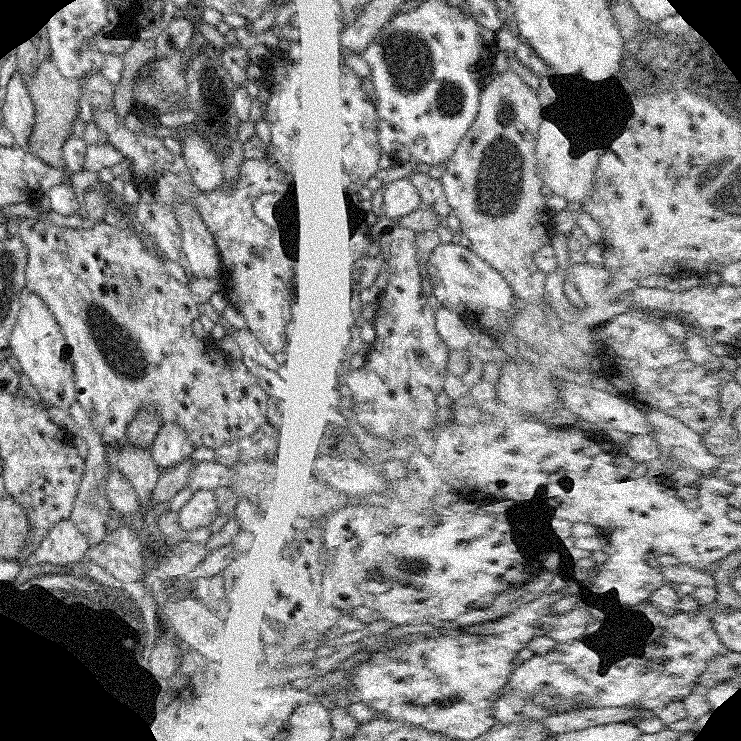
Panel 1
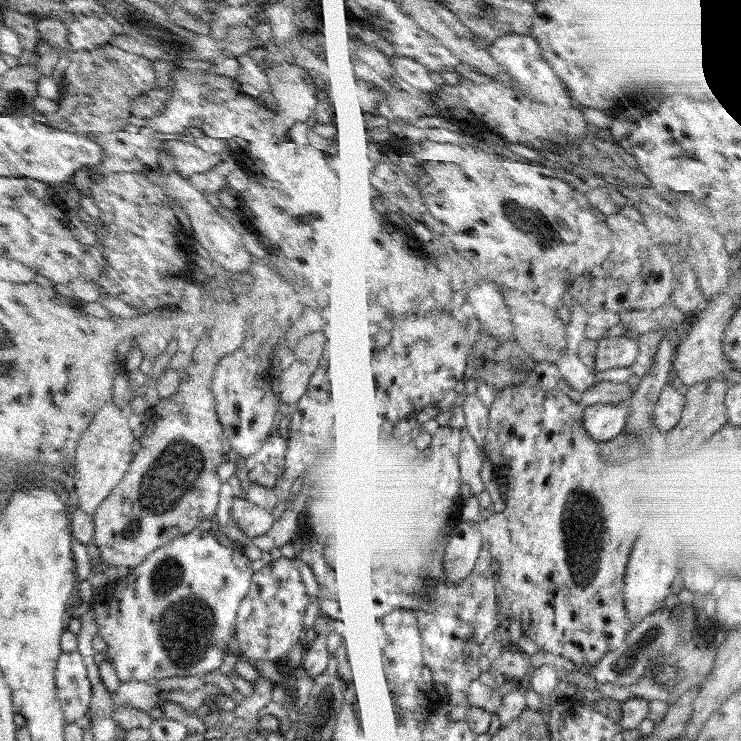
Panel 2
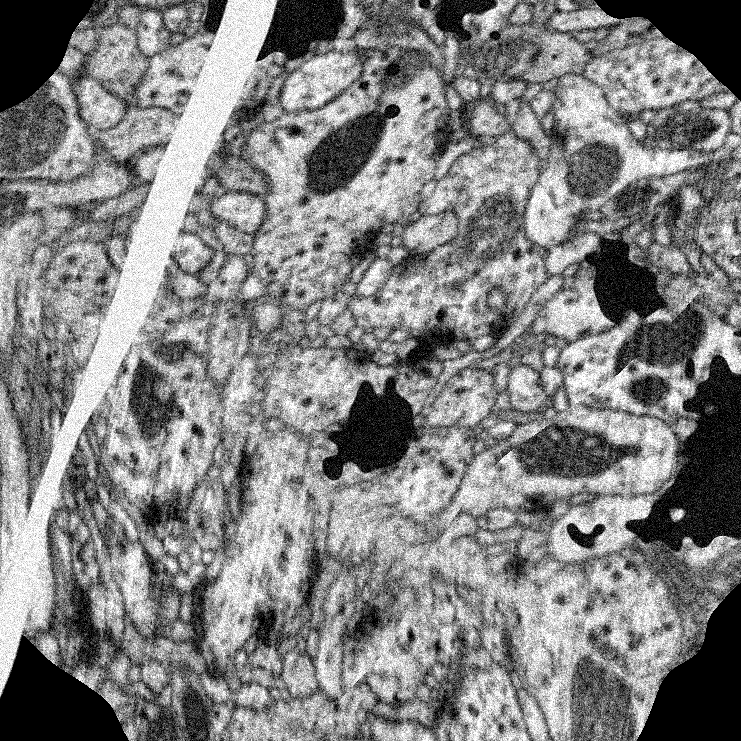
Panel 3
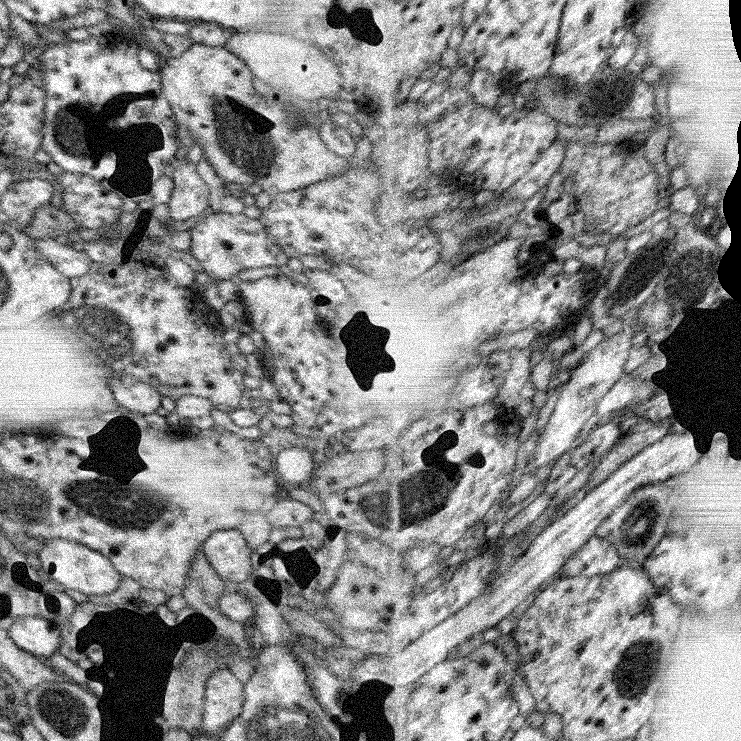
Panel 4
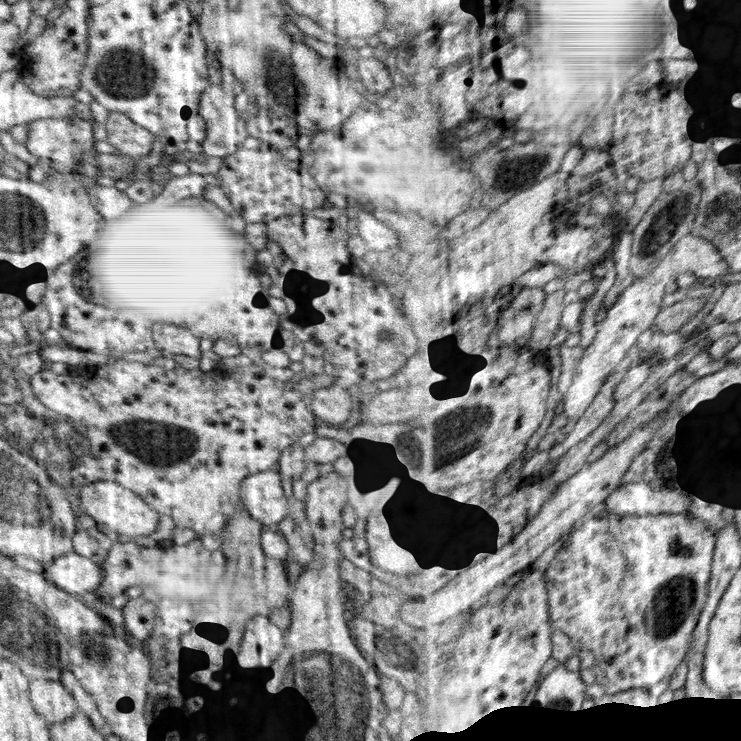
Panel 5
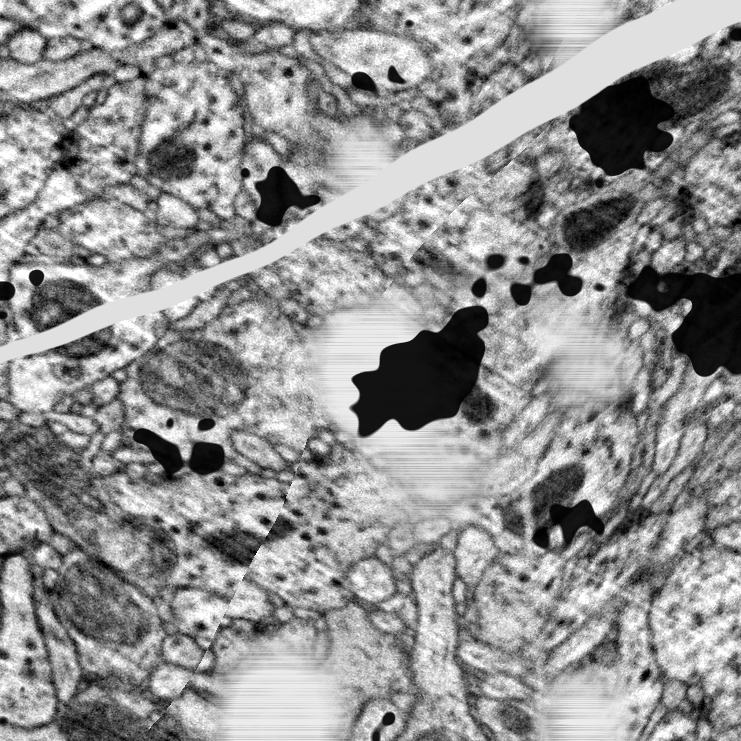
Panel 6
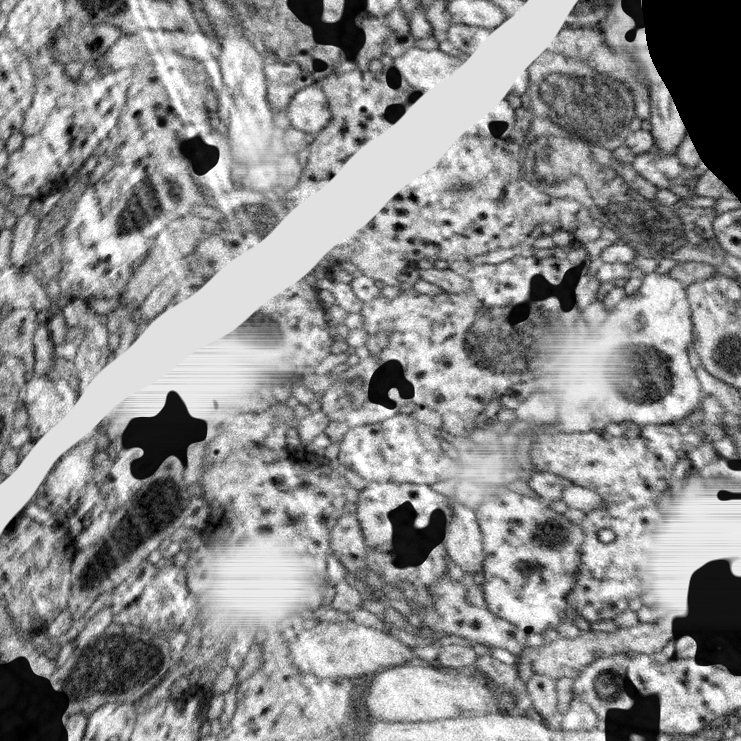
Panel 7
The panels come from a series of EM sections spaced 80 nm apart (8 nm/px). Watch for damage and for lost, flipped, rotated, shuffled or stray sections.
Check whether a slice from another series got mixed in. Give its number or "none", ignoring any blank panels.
none

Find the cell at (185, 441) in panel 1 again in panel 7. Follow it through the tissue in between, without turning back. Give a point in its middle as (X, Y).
(309, 111)

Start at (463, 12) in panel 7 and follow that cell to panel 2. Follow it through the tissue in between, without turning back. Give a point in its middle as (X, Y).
(731, 594)

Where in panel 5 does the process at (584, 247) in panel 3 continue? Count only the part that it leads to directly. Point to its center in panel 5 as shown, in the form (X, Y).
(110, 202)

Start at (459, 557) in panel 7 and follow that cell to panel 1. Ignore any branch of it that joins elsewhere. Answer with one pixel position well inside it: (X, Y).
(401, 198)

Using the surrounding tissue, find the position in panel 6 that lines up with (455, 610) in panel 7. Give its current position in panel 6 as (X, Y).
(269, 83)

